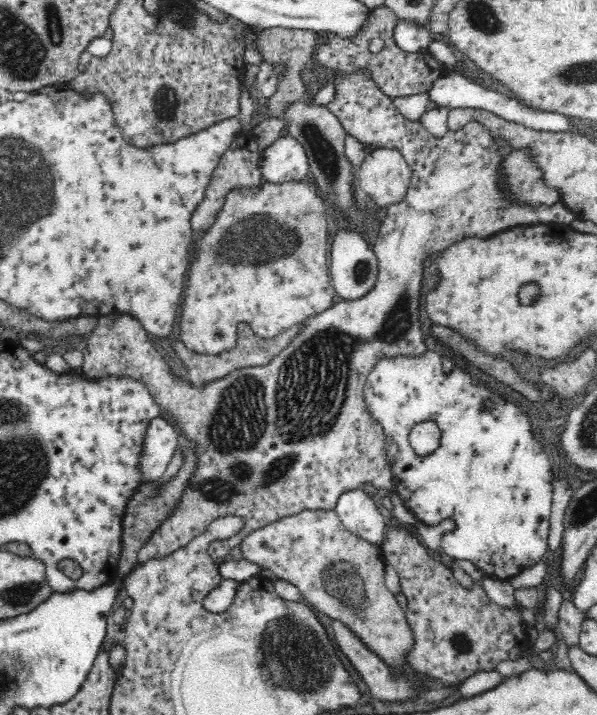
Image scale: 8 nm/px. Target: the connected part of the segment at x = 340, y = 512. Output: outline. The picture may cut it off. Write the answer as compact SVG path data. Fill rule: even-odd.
M360 487L348 488L338 496L334 512L341 524L354 535L379 545L387 525L374 499Z

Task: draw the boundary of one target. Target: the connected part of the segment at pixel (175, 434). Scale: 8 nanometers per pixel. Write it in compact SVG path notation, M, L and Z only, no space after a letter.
M158 417L152 420L147 432L143 452L143 472L146 482L163 476L180 444L180 430L175 417Z

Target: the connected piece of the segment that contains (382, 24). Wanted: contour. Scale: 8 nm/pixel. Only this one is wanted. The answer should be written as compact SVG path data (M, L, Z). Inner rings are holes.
M390 7L371 9L363 24L352 32L350 37L342 37L336 32L324 34L316 48L316 60L329 72L341 70L342 73L350 76L367 76L376 84L378 90L390 98L426 94L433 88L436 80L444 76L452 76L451 74L462 76L471 84L478 84L483 88L482 74L468 68L462 62L457 62L454 68L448 69L427 49L419 52L405 52L395 40L398 22L400 22L398 15ZM373 38L381 38L384 41L384 48L378 54L372 54L369 51L369 44Z

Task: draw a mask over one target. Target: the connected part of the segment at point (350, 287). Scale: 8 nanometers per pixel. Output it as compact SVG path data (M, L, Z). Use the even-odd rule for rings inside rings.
M352 226L352 230L346 230L346 228L336 230L336 234L332 236L330 260L327 265L332 288L344 301L364 297L373 284L376 284L378 278L379 264L375 249L370 248L370 244L356 230L356 226Z

